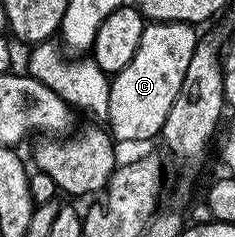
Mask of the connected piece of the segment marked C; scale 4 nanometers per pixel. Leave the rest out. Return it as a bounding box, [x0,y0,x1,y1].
[107,20,199,143]

